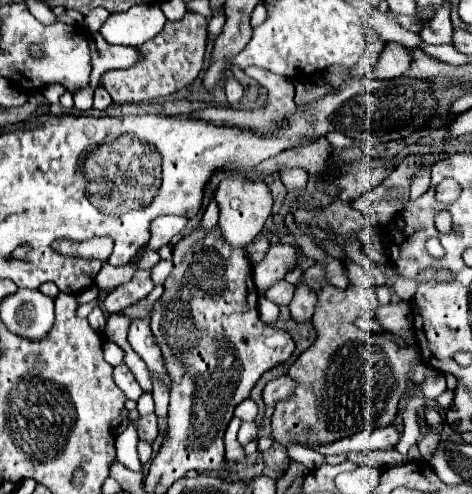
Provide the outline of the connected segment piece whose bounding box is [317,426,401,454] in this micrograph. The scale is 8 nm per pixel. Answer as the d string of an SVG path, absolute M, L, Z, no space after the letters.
M385 426L385 428L375 428L375 430L363 430L353 436L347 436L343 440L337 440L335 444L329 444L327 448L317 448L321 454L343 454L349 450L393 450L397 442L401 440L401 434L395 426Z

